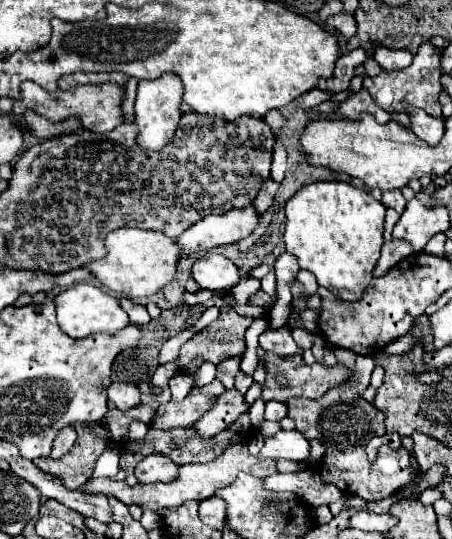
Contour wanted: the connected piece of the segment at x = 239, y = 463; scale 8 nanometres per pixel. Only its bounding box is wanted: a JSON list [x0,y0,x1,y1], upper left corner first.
[82,443,276,511]

